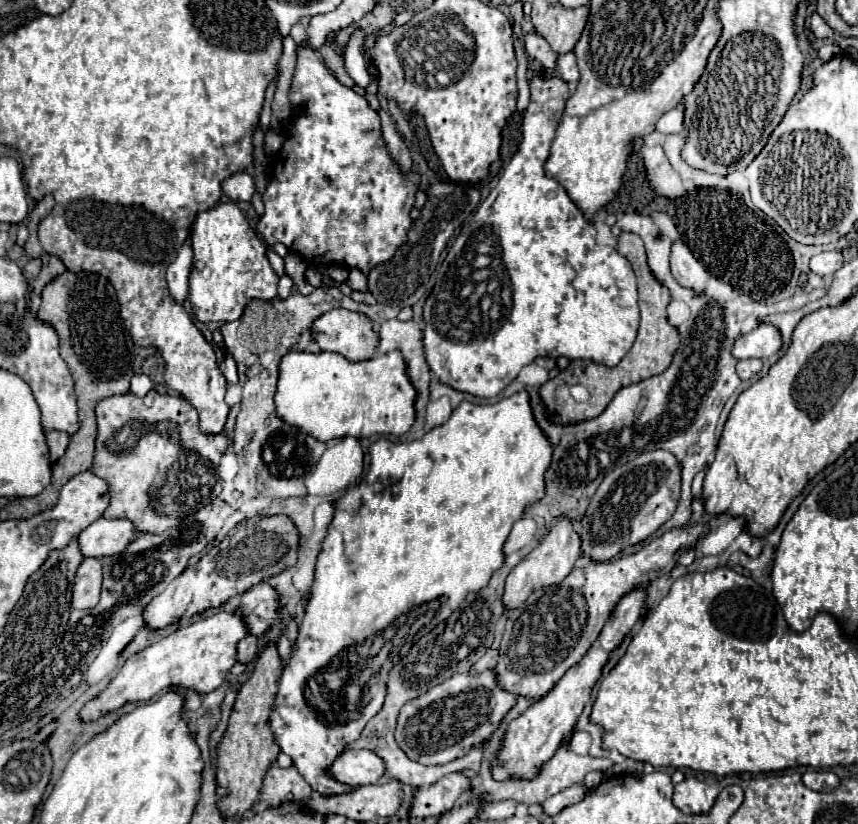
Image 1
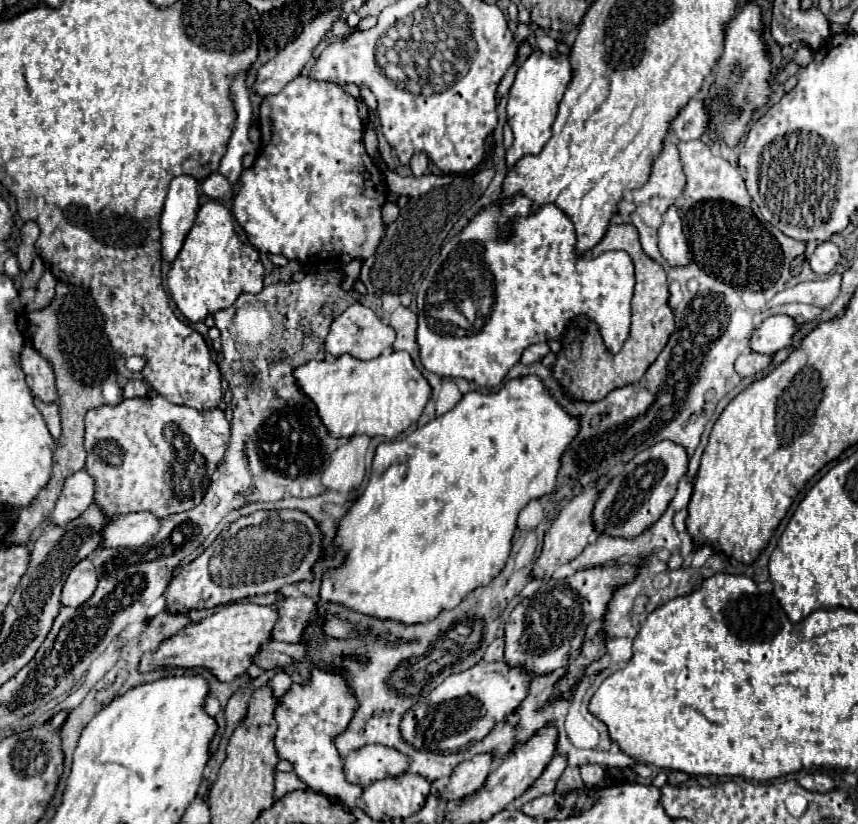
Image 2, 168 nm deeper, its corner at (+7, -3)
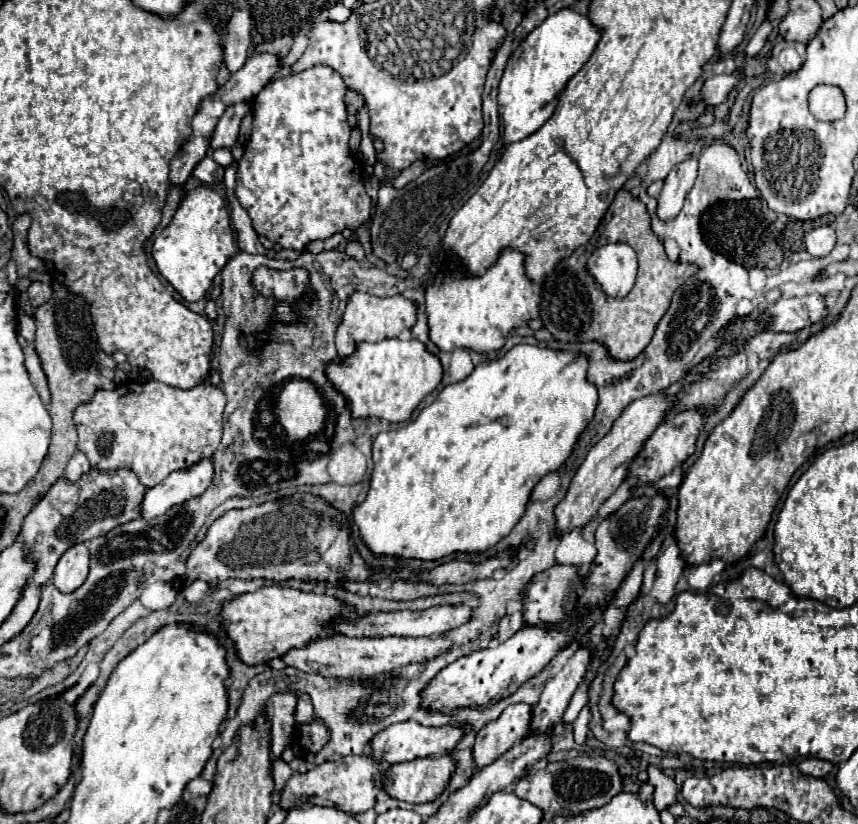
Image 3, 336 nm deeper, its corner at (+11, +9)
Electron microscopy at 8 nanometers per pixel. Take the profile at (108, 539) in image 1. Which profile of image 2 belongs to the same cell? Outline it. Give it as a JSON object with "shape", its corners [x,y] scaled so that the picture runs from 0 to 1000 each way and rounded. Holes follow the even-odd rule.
{"shape":[[[156,621],[131,629],[121,641],[119,663],[166,663],[186,643],[186,629],[177,621]]]}

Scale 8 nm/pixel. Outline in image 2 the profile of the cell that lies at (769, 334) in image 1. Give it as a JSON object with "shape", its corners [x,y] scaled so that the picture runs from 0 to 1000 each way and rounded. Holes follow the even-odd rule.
{"shape":[[[916,381],[897,383],[886,393],[886,398],[879,400],[874,410],[874,422],[879,427],[904,430],[907,425],[918,422],[923,417],[923,408],[930,400],[932,400],[932,393],[928,391],[928,386],[921,386]]]}

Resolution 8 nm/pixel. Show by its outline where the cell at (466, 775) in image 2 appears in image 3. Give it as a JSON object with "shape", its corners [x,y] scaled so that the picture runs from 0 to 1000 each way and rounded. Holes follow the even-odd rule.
{"shape":[[[597,854],[592,857],[580,874],[566,879],[557,891],[550,908],[552,932],[559,934],[576,922],[580,922],[599,900],[606,900],[615,891],[618,879],[618,857],[615,854]]]}

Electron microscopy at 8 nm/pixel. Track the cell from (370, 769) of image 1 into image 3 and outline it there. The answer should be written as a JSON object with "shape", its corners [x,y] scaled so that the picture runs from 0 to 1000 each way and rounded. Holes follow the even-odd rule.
{"shape":[[[466,876],[466,879],[457,879],[452,883],[448,883],[445,888],[441,888],[434,896],[431,903],[431,917],[438,925],[450,925],[450,927],[464,927],[464,925],[478,925],[487,917],[503,917],[503,915],[515,915],[515,913],[524,913],[536,896],[545,888],[545,883],[527,883],[527,881],[517,881],[517,883],[497,883],[490,881],[485,876]]]}

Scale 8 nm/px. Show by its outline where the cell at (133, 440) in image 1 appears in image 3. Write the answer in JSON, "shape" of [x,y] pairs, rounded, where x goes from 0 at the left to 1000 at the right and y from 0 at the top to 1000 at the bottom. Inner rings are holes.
{"shape":[[[149,461],[145,466],[138,466],[133,473],[114,473],[105,488],[98,488],[89,495],[86,512],[91,519],[91,546],[100,551],[107,568],[117,573],[152,568],[161,578],[163,587],[177,592],[186,587],[198,573],[221,568],[224,563],[231,563],[252,549],[259,534],[261,493],[261,476],[245,466],[233,466],[226,473],[210,473],[182,461],[175,461],[170,466]]]}

